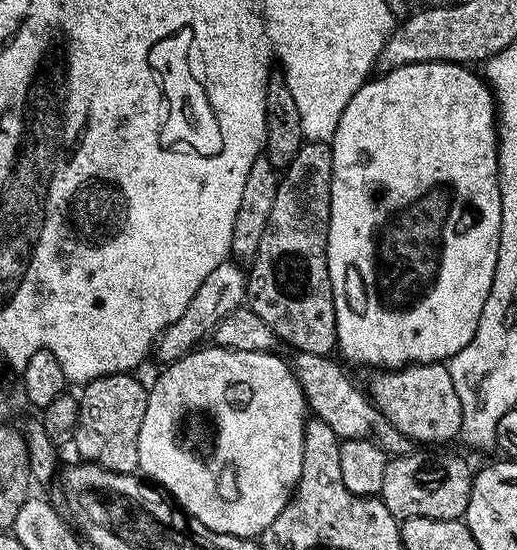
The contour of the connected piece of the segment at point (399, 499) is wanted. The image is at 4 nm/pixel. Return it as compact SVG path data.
M400 454L392 457L385 468L385 480L381 480L381 492L385 508L393 512L393 516L400 520L405 518L432 518L433 520L462 519L467 512L469 504L469 492L471 491L471 479L473 469L463 458L455 454Z

